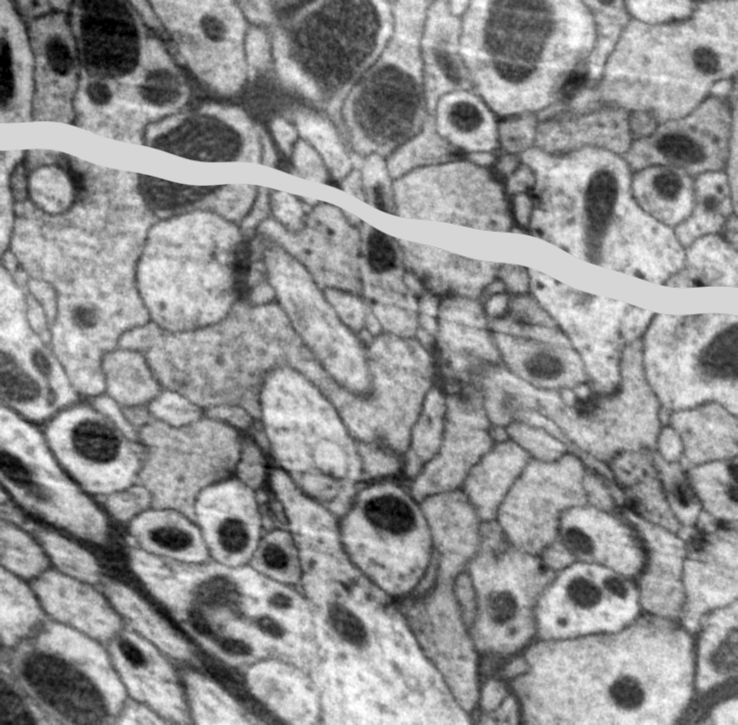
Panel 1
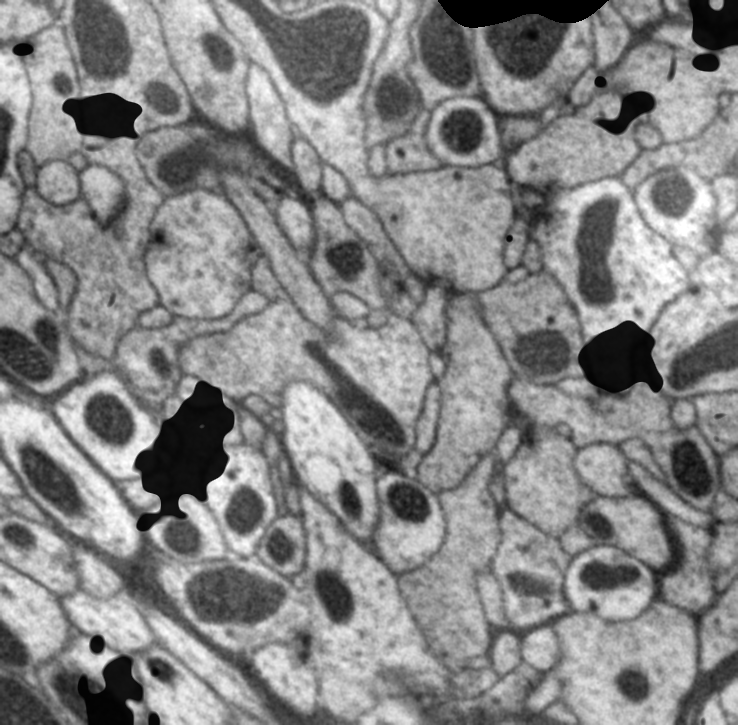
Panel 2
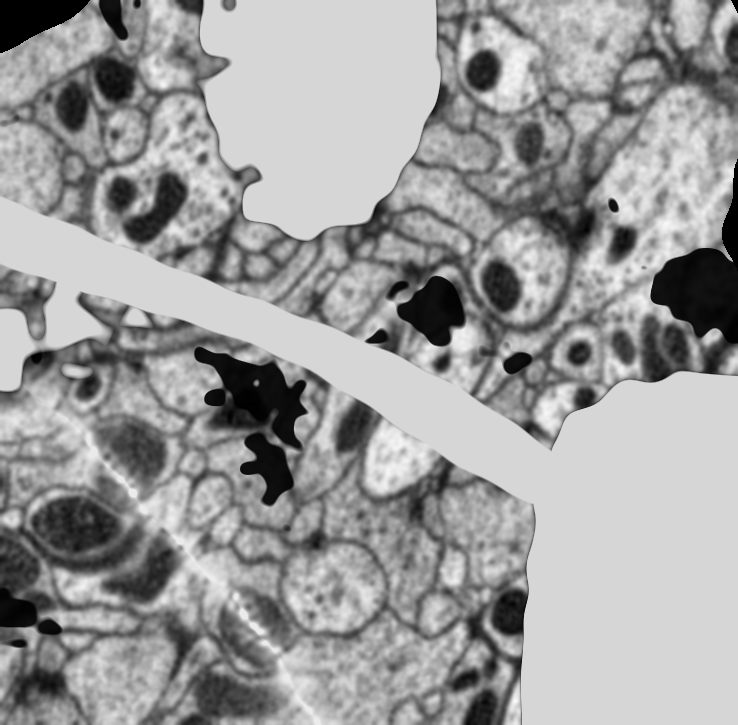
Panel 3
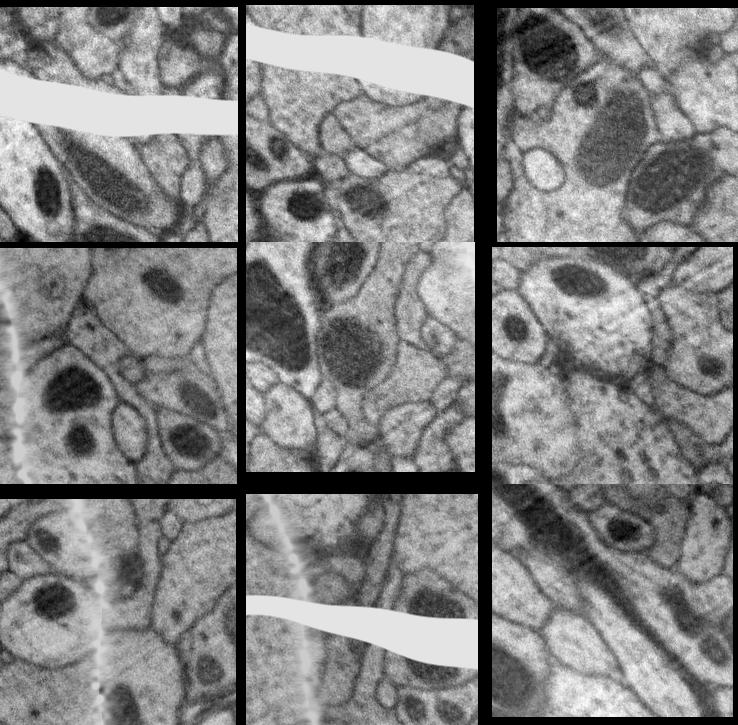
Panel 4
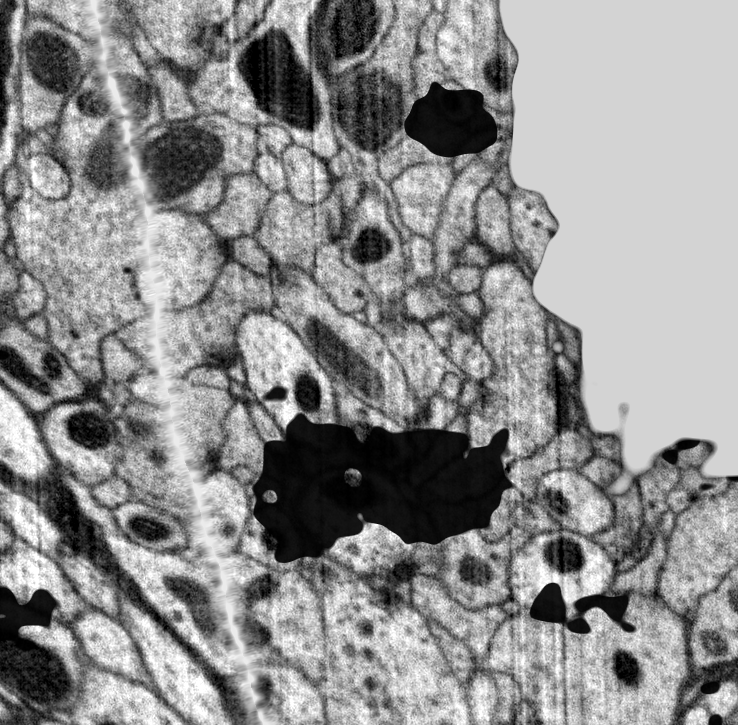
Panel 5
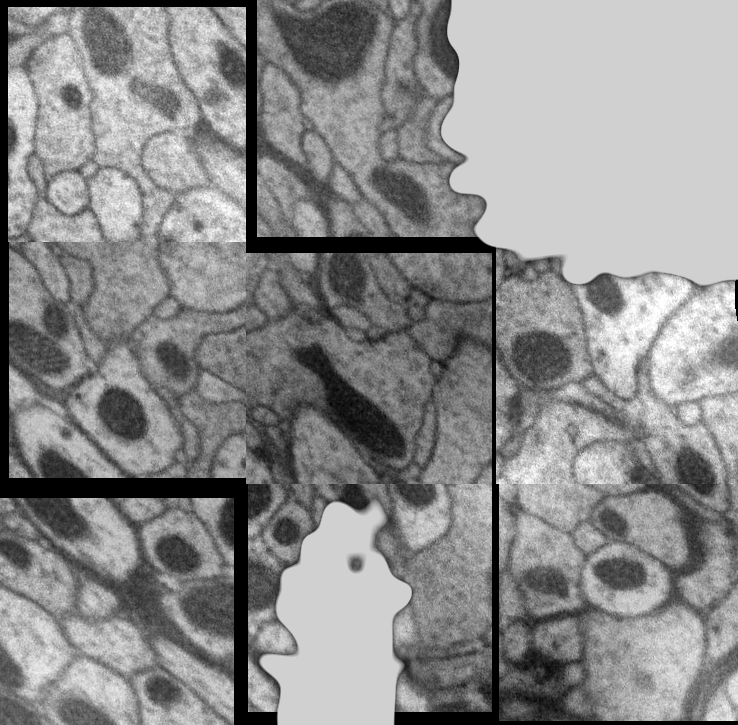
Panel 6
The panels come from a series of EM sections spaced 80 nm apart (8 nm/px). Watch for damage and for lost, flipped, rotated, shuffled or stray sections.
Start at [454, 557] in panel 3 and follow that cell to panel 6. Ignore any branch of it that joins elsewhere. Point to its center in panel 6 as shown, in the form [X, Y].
[210, 388]

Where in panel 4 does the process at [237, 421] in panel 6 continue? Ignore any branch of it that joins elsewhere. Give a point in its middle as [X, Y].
[399, 219]

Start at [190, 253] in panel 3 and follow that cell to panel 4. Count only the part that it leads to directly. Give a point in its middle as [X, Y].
[258, 684]

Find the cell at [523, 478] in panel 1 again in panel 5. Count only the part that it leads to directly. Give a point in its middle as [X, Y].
[569, 450]

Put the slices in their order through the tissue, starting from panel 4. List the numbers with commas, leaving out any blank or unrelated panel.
4, 5, 3, 1, 2, 6

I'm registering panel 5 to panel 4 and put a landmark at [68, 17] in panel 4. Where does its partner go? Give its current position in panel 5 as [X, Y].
[317, 254]

